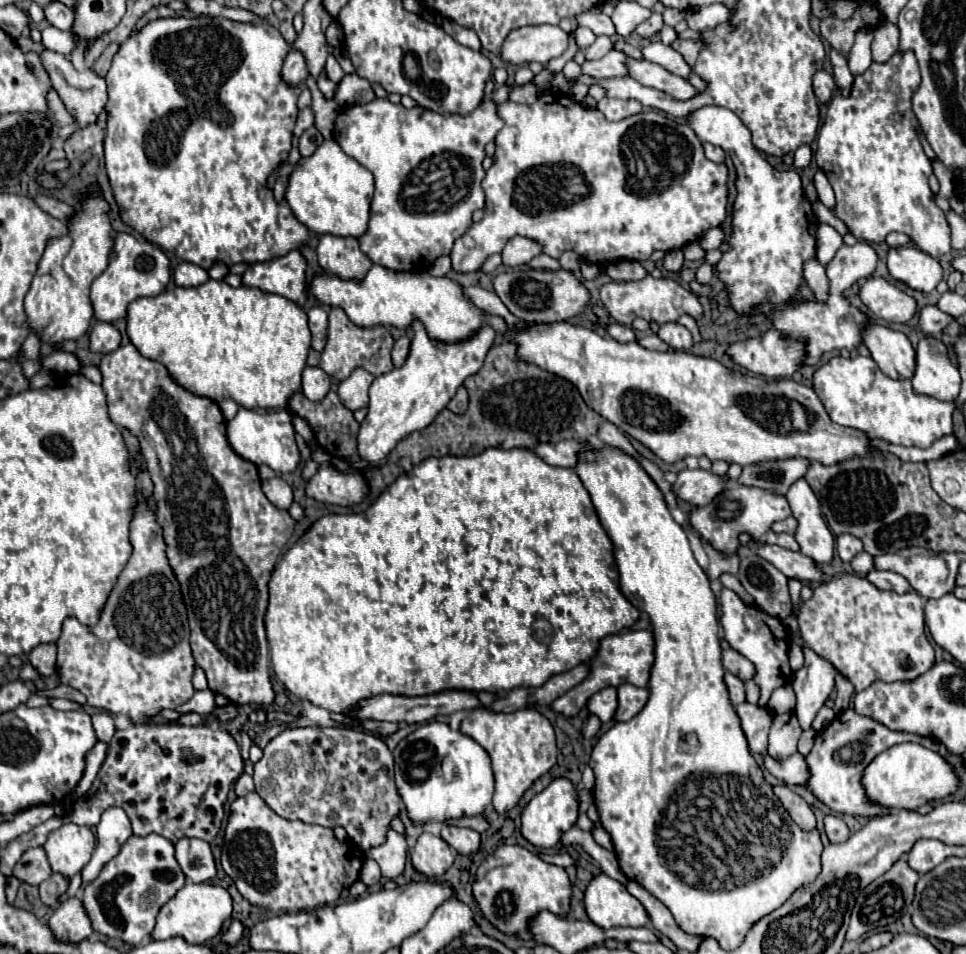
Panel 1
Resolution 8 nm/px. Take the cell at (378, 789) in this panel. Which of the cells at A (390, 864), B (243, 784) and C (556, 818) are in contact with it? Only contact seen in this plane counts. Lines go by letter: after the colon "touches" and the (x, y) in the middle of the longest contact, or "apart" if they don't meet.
A: touches (379, 845)
B: touches (253, 782)
C: apart

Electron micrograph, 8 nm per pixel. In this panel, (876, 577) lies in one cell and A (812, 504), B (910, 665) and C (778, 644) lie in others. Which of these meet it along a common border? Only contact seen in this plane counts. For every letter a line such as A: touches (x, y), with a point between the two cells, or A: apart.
A: apart
B: touches (884, 589)
C: apart

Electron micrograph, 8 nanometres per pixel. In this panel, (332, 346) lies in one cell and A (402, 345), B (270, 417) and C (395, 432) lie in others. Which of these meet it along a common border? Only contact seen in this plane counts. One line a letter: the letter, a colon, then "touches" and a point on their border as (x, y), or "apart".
A: touches (390, 355)
B: apart
C: touches (384, 373)

